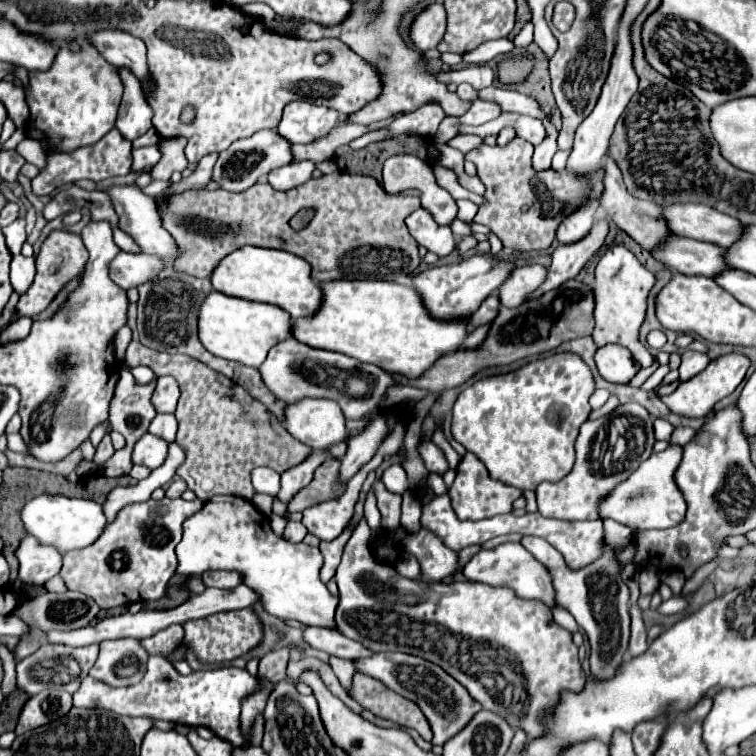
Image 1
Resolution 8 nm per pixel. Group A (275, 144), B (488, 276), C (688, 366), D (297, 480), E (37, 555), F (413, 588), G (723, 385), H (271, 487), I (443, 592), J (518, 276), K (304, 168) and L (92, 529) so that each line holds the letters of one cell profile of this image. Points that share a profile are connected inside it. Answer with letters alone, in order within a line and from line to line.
A
B
C
D
E
F I
G
H
J
K
L

